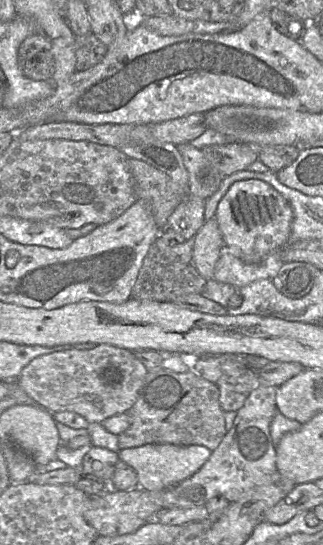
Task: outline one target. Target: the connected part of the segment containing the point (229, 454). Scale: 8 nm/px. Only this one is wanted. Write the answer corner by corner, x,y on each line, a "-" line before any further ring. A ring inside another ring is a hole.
260,384
237,411
230,430
224,435
209,459
192,476
163,489
163,509
194,508
204,506
215,496
224,496
229,502
238,501
256,486
266,483
277,471
276,449
270,436
270,424
276,413
278,387

